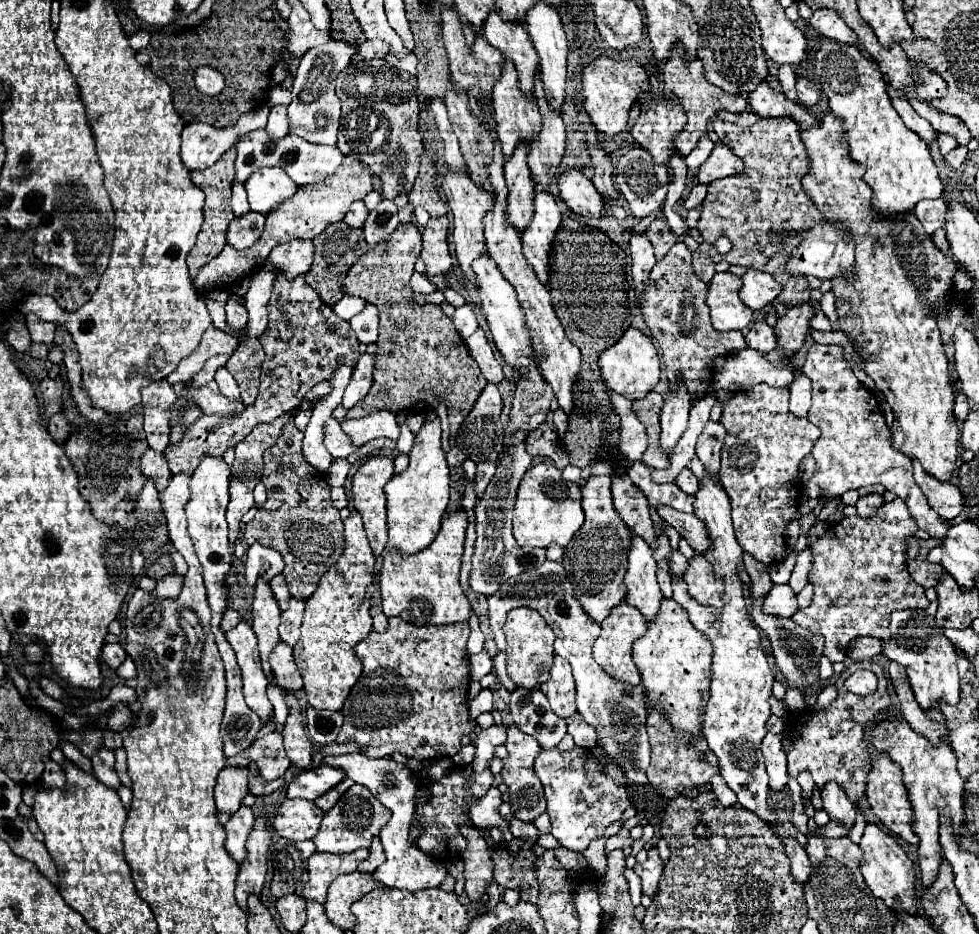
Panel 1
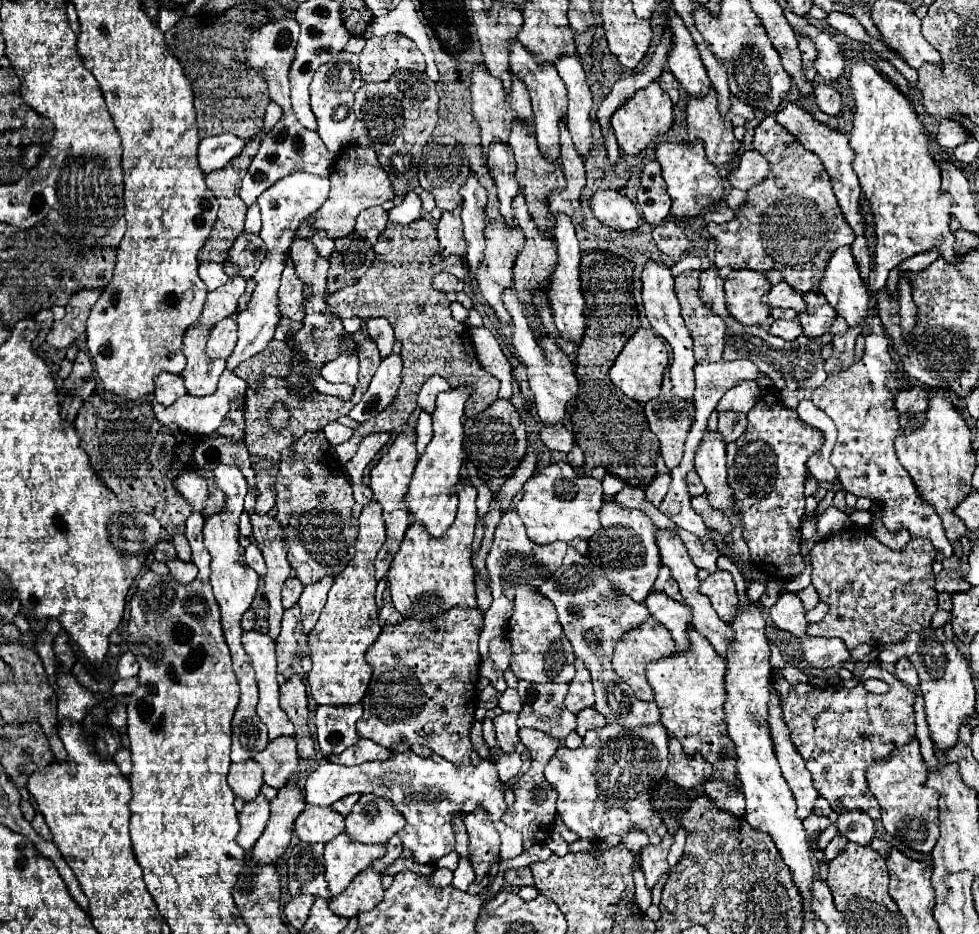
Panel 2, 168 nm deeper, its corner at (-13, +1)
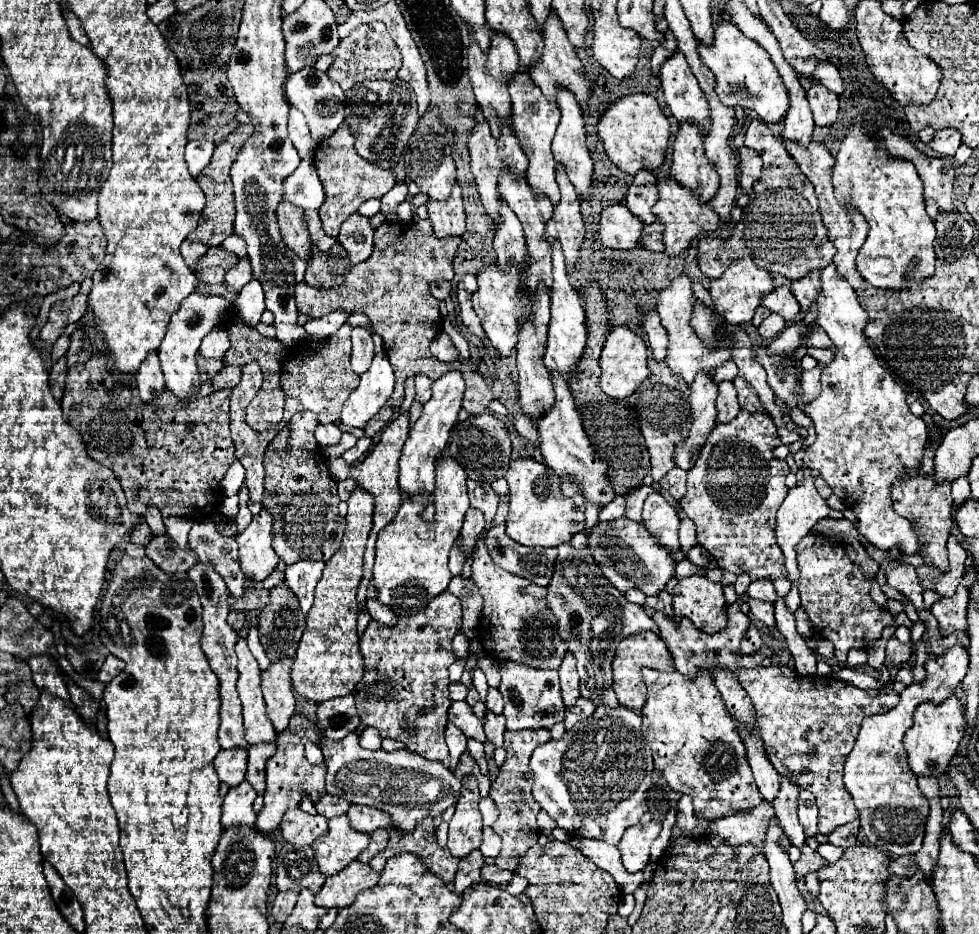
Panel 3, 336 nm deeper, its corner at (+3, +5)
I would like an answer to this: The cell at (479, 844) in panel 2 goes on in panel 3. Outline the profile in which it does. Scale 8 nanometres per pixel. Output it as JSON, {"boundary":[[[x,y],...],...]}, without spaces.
{"boundary":[[[464,776],[462,792],[456,802],[456,812],[450,820],[448,850],[456,858],[466,858],[482,844],[482,816],[478,812],[478,784],[474,778]]]}

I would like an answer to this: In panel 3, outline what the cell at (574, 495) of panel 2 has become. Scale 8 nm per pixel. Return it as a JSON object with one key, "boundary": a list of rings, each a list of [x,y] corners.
{"boundary":[[[518,458],[512,460],[506,472],[506,480],[508,480],[508,488],[510,488],[510,512],[506,518],[506,528],[508,528],[508,536],[524,546],[556,546],[560,540],[568,542],[572,538],[572,534],[582,532],[584,528],[584,496],[576,494],[572,498],[566,498],[560,490],[562,480],[560,476],[556,476],[546,464],[536,462],[532,458]]]}

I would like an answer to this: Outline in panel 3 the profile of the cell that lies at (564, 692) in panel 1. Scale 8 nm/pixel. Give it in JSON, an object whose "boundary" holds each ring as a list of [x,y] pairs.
{"boundary":[[[568,652],[558,668],[560,674],[560,688],[562,688],[562,700],[564,706],[574,706],[578,700],[578,672],[576,672],[576,658]]]}

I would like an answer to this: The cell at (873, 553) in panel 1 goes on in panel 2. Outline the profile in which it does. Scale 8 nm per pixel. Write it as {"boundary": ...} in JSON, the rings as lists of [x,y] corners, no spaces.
{"boundary":[[[850,526],[840,534],[818,542],[810,552],[810,562],[814,568],[812,584],[816,586],[820,600],[826,602],[830,610],[822,622],[808,626],[808,634],[842,638],[848,648],[854,648],[858,644],[870,644],[878,648],[892,642],[904,642],[908,634],[928,628],[934,612],[938,610],[938,592],[934,588],[932,574],[934,560],[936,552],[932,552],[932,544],[928,544],[928,540],[910,540],[904,552],[894,552],[880,544],[876,538],[872,538],[868,530],[858,526]]]}

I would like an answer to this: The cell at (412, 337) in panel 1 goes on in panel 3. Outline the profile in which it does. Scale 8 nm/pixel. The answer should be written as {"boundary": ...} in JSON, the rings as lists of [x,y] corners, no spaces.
{"boundary":[[[430,220],[418,222],[384,222],[376,228],[372,256],[348,272],[344,284],[336,288],[312,288],[306,282],[296,284],[296,306],[308,318],[320,318],[330,314],[330,310],[342,312],[362,312],[370,318],[370,328],[384,340],[384,350],[390,358],[396,376],[396,390],[380,408],[366,428],[364,436],[376,436],[398,412],[404,400],[404,382],[416,372],[426,374],[430,380],[438,380],[444,372],[456,368],[466,380],[466,392],[462,408],[470,414],[482,414],[488,408],[488,402],[494,398],[486,378],[476,372],[472,366],[456,362],[440,362],[430,354],[430,344],[442,332],[442,318],[438,312],[438,300],[430,294],[428,284],[432,281],[454,278],[453,258],[460,244],[460,238],[436,238],[432,234]]]}

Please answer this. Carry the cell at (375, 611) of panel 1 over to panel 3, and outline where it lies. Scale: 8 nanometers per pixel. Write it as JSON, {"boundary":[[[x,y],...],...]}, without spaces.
{"boundary":[[[368,600],[366,602],[366,610],[370,612],[372,620],[378,620],[384,626],[394,626],[396,624],[396,614],[390,612],[390,608],[382,606],[378,600]]]}

